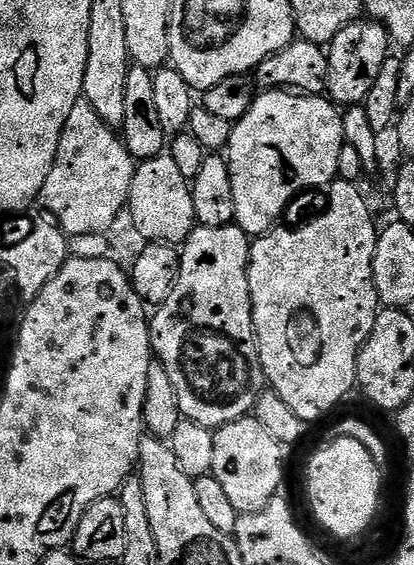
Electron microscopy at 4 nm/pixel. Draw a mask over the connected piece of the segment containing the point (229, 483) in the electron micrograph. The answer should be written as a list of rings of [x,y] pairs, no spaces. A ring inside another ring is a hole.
[[[243,418],[241,420],[233,420],[231,424],[226,424],[223,428],[214,432],[214,441],[216,442],[214,461],[212,461],[212,474],[216,478],[216,482],[220,482],[221,488],[228,494],[232,506],[236,506],[239,514],[243,512],[259,512],[264,506],[268,506],[268,502],[279,495],[282,484],[282,452],[283,445],[276,442],[276,438],[272,438],[272,434],[268,434],[268,430],[264,430],[264,426],[260,426],[260,422],[253,418]]]

